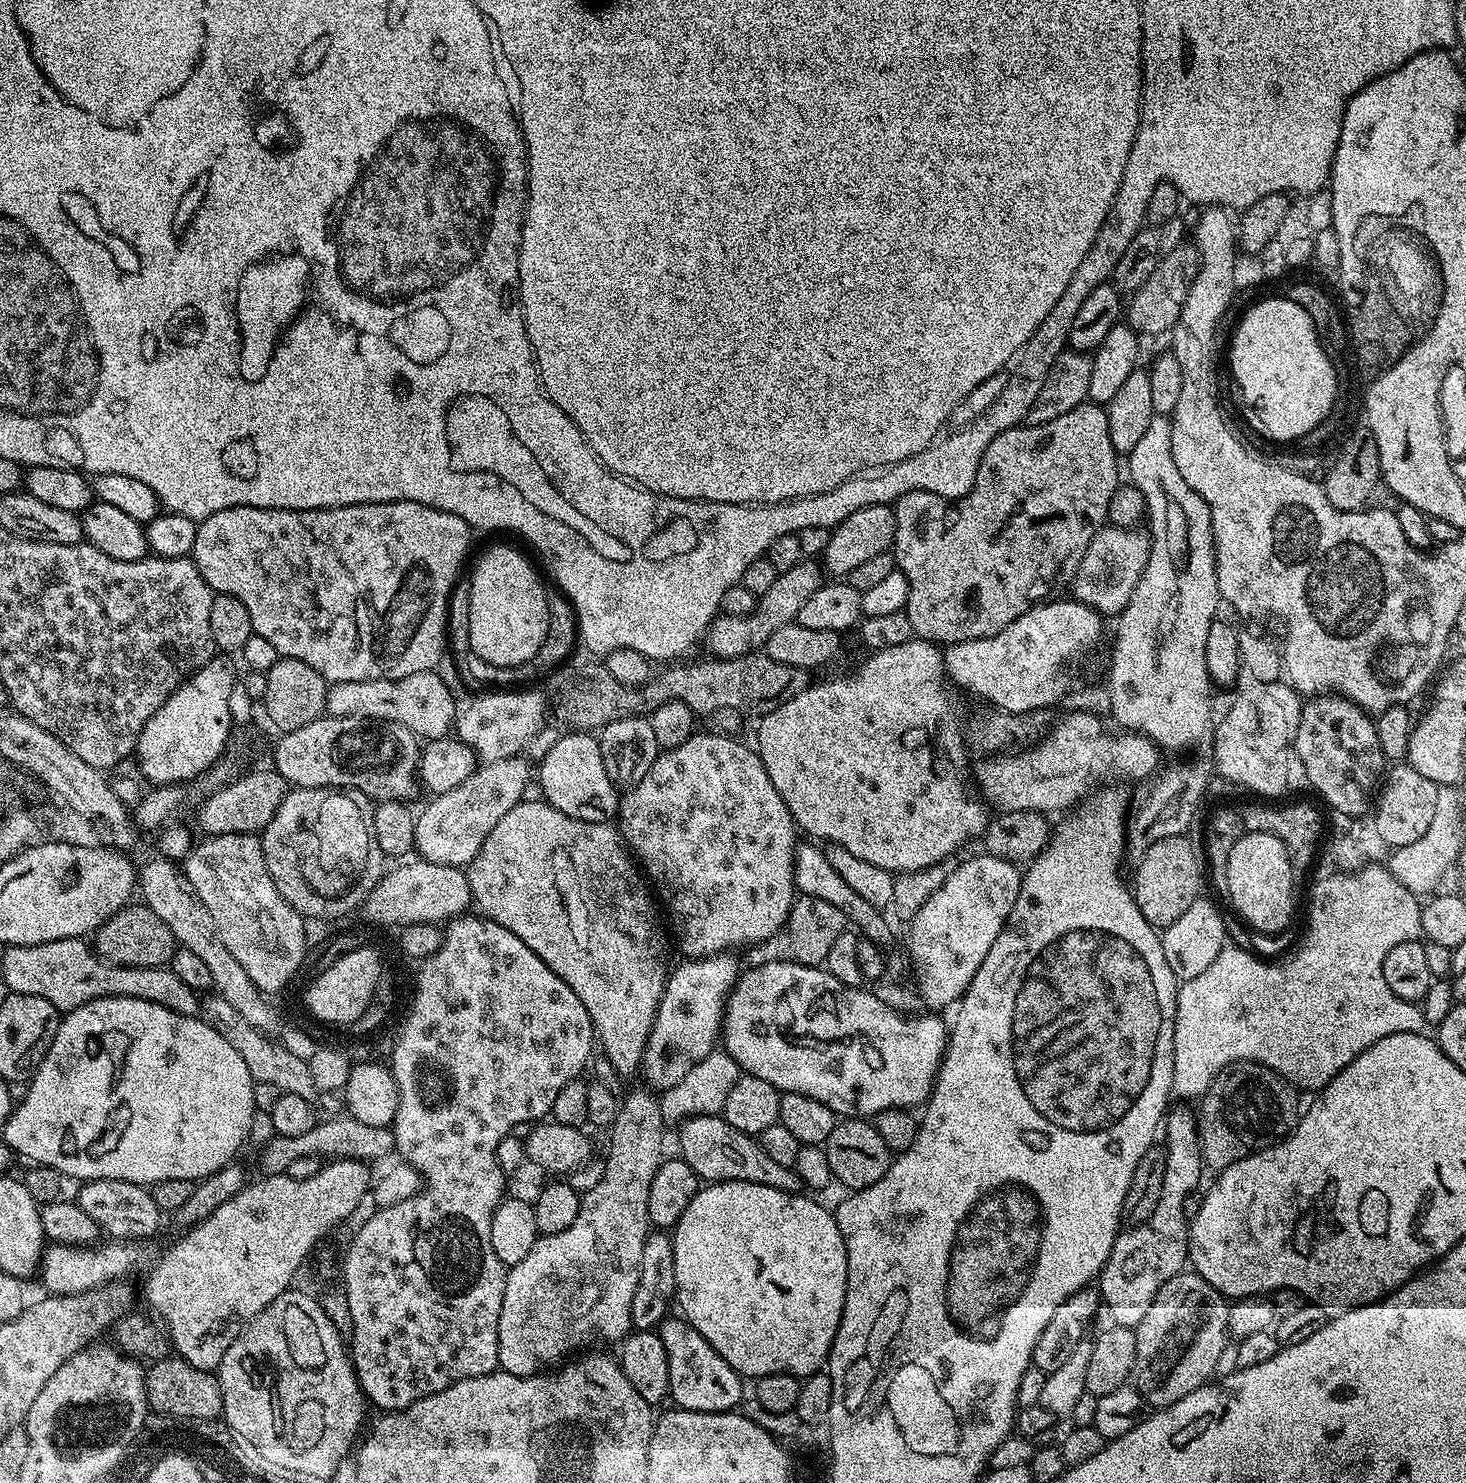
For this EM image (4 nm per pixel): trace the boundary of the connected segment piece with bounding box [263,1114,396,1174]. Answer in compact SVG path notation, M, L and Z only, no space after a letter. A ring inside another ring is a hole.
M341 1114L333 1120L321 1119L314 1126L314 1130L302 1134L302 1138L273 1136L263 1149L263 1152L265 1151L263 1171L268 1174L284 1174L296 1159L311 1156L373 1162L372 1160L380 1160L383 1156L393 1155L395 1147L396 1140L392 1136L391 1127L366 1126L355 1120L353 1116Z

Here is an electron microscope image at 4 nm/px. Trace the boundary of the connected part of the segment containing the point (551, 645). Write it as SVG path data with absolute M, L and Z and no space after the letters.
M464 578L457 579L456 587L452 590L452 595L448 598L448 626L446 629L447 639L450 641L450 652L459 664L460 670L469 681L477 680L484 686L495 686L500 690L508 690L513 686L532 686L539 676L547 674L551 668L556 668L572 652L572 647L578 644L578 625L576 613L571 600L559 590L548 592L548 615L550 623L548 625L548 637L546 642L542 642L540 652L534 654L534 658L528 664L524 664L518 670L511 668L499 668L493 664L482 662L471 652L468 646L468 585L469 581Z

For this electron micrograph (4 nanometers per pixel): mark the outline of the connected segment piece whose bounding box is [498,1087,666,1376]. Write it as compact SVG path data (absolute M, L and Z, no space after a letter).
M647 1087L644 1088L636 1088L628 1097L623 1097L616 1120L613 1121L610 1127L612 1141L608 1144L608 1157L604 1160L604 1168L602 1167L602 1171L599 1173L597 1184L581 1195L578 1218L574 1218L574 1222L570 1227L558 1234L540 1236L534 1242L534 1246L530 1246L530 1254L526 1254L526 1258L522 1258L522 1262L513 1264L508 1268L506 1294L502 1294L502 1314L498 1318L498 1362L503 1371L515 1376L538 1376L555 1369L565 1359L563 1356L567 1352L577 1351L576 1353L579 1353L584 1350L579 1350L579 1348L584 1348L587 1344L596 1344L599 1340L616 1340L615 1342L620 1342L633 1331L630 1306L634 1294L638 1290L638 1274L642 1266L642 1246L646 1246L646 1238L650 1231L648 1222L650 1182L654 1182L654 1174L666 1159L666 1153L664 1153L664 1128L666 1129L666 1122L662 1118L660 1102L655 1095L651 1096L653 1093Z

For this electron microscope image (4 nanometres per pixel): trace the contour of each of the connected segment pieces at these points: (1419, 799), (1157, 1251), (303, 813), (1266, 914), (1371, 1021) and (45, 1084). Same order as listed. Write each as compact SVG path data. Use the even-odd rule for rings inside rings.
M1397 763L1387 771L1376 798L1376 814L1372 818L1372 825L1390 848L1411 844L1426 833L1436 809L1437 788L1438 785L1423 777L1407 763Z
M1173 1107L1167 1113L1162 1125L1162 1144L1166 1154L1166 1174L1162 1182L1162 1198L1158 1202L1158 1210L1144 1224L1137 1224L1131 1230L1121 1231L1117 1235L1114 1246L1110 1250L1110 1258L1104 1263L1098 1277L1098 1291L1103 1307L1108 1308L1112 1315L1111 1323L1117 1328L1135 1328L1140 1325L1142 1318L1146 1318L1146 1310L1150 1310L1150 1302L1154 1302L1154 1294L1170 1282L1179 1272L1185 1271L1188 1259L1188 1229L1189 1221L1183 1216L1183 1203L1191 1191L1199 1189L1202 1161L1200 1159L1200 1133L1198 1131L1198 1116L1195 1111L1188 1108Z
M293 787L291 791L289 791L289 794L287 798L282 802L282 806L278 806L278 810L274 814L274 818L270 818L270 822L268 825L264 827L263 833L260 836L260 845L262 846L262 850L264 851L264 857L266 858L266 866L270 870L270 878L274 878L274 886L278 886L278 890L282 894L282 898L286 898L286 902L291 906L295 912L300 913L301 916L307 918L309 921L312 920L340 920L343 918L343 916L348 916L351 914L352 911L357 911L358 904L357 901L363 902L366 897L368 897L369 894L374 890L374 886L378 883L381 876L384 875L386 871L386 858L382 854L382 850L378 850L378 838L374 838L374 804L373 801L369 800L368 796L366 794L362 794L359 792L357 788L297 788ZM356 884L356 896L357 901L356 904L352 900L340 900L343 898L344 895L347 894L348 891L351 890L352 887L354 887Z
M1245 832L1234 842L1226 864L1227 899L1232 899L1236 912L1252 928L1260 932L1280 932L1292 920L1296 908L1296 892L1292 889L1294 873L1288 851L1274 834Z
M1365 866L1359 870L1345 871L1340 875L1344 876L1328 876L1313 886L1312 901L1308 904L1308 929L1304 932L1304 941L1301 942L1300 949L1289 960L1280 960L1277 964L1267 964L1266 961L1259 960L1254 953L1247 952L1244 948L1225 946L1218 954L1218 958L1214 958L1214 962L1210 962L1209 968L1202 974L1198 974L1198 978L1190 978L1179 985L1176 993L1176 1017L1174 1018L1174 1078L1172 1079L1172 1091L1177 1097L1185 1096L1188 1100L1194 1099L1193 1101L1203 1097L1214 1082L1214 1078L1225 1066L1238 1064L1242 1060L1251 1060L1253 1064L1264 1064L1270 1071L1283 1076L1289 1085L1295 1086L1297 1089L1309 1088L1312 1094L1316 1094L1321 1088L1325 1088L1345 1066L1354 1062L1354 1058L1358 1058L1358 1054L1362 1054L1367 1048L1374 1046L1374 1042L1378 1042L1382 1038L1390 1038L1390 1034L1423 1033L1425 1031L1424 1012L1420 1009L1421 1005L1398 998L1398 994L1394 994L1394 990L1390 990L1390 986L1386 986L1386 974L1382 974L1382 962L1386 962L1386 954L1390 954L1390 950L1394 950L1394 946L1398 946L1398 942L1421 939L1421 901L1416 894L1396 881L1388 868L1384 866Z
M107 996L98 998L94 1002L86 1002L78 1006L73 1012L67 1013L58 1026L58 1034L54 1034L54 1042L46 1054L46 1058L38 1066L32 1079L26 1085L28 1093L24 1101L13 1107L12 1115L2 1125L2 1139L12 1149L17 1157L25 1156L32 1160L33 1165L45 1164L58 1170L61 1176L71 1178L76 1182L90 1180L125 1180L135 1184L151 1186L169 1180L182 1178L183 1180L205 1180L227 1164L237 1159L236 1151L243 1146L244 1140L249 1139L252 1131L252 1120L256 1117L257 1085L254 1083L246 1062L237 1050L209 1024L208 1020L200 1016L183 1016L166 1010L166 1006L158 1006L154 1002L146 1002L142 998L118 998Z

